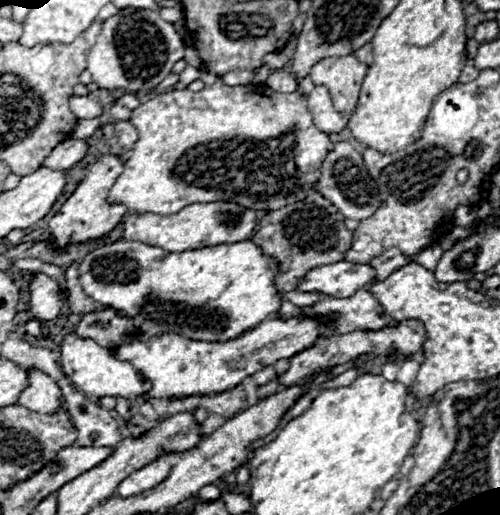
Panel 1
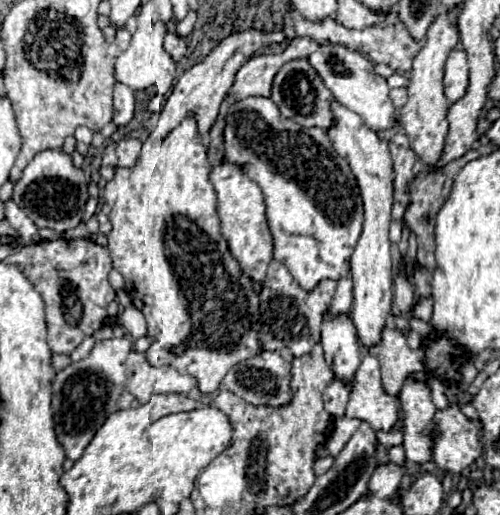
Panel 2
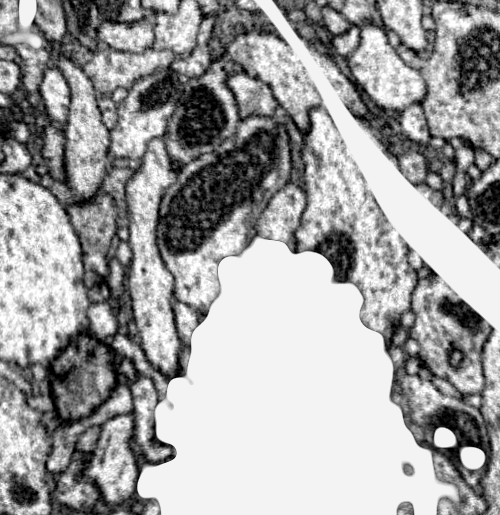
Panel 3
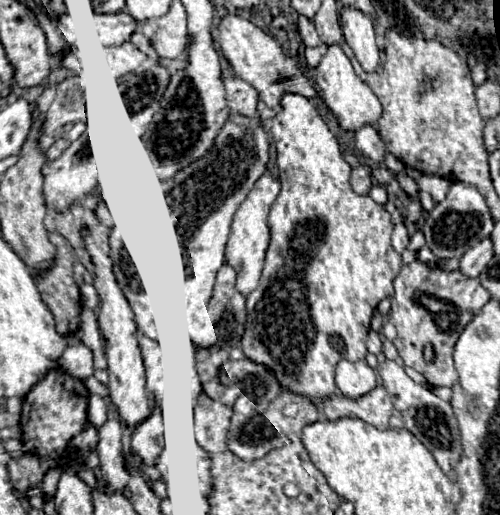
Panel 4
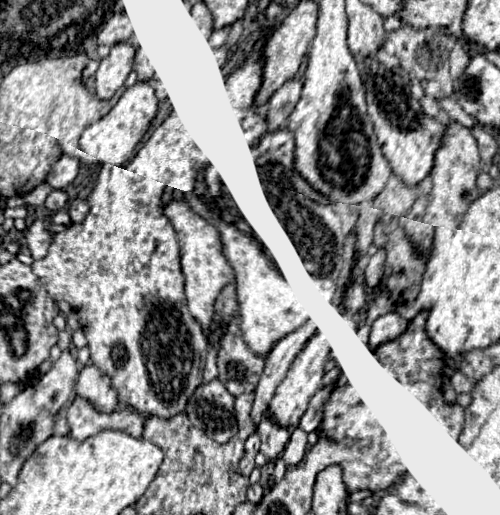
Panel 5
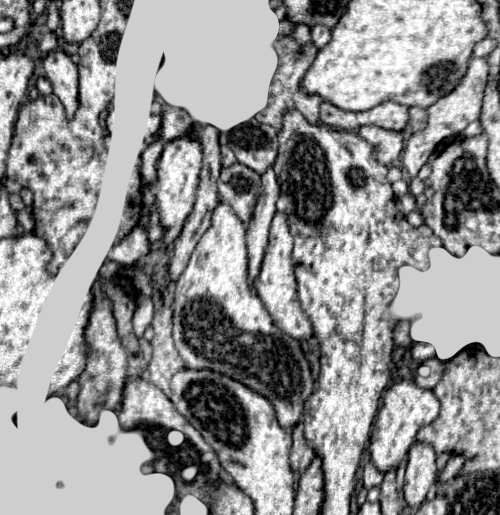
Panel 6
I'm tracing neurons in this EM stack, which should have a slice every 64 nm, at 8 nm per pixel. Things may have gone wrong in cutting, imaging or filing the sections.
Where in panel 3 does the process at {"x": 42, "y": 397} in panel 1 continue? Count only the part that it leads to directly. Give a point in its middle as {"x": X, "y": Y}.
{"x": 134, "y": 39}

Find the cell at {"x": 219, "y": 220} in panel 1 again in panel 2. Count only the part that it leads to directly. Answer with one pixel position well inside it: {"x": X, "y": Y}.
{"x": 239, "y": 204}

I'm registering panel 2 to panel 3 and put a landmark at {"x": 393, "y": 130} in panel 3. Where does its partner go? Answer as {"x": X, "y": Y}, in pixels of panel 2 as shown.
{"x": 142, "y": 116}

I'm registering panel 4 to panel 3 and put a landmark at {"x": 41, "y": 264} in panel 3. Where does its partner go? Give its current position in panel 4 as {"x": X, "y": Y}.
{"x": 12, "y": 314}

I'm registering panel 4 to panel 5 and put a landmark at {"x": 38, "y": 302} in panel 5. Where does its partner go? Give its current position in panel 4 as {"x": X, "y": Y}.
{"x": 405, "y": 311}

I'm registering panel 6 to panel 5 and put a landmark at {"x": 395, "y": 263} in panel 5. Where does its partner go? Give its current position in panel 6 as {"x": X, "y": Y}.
{"x": 124, "y": 315}

